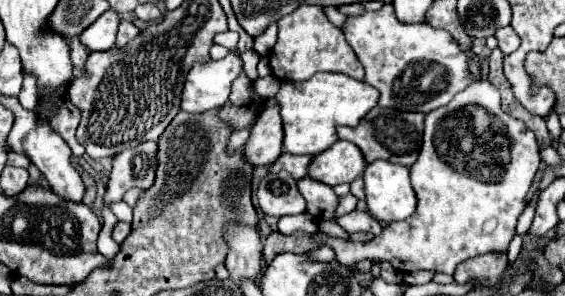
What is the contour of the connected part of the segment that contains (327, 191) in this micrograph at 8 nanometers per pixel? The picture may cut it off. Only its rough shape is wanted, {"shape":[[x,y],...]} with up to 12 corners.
{"shape":[[310,177],[298,181],[306,213],[328,221],[338,205],[330,185]]}

